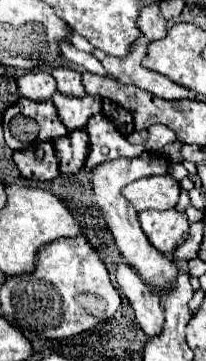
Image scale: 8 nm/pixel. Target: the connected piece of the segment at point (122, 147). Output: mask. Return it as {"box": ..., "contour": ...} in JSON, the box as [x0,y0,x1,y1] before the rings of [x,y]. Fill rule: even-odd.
{"box":[86,115,146,171],"contour":[[[102,115],[92,117],[88,121],[88,137],[90,137],[90,153],[86,159],[86,171],[92,171],[100,163],[118,159],[118,157],[140,157],[146,149],[144,145],[132,145],[124,139],[122,133]]]}

